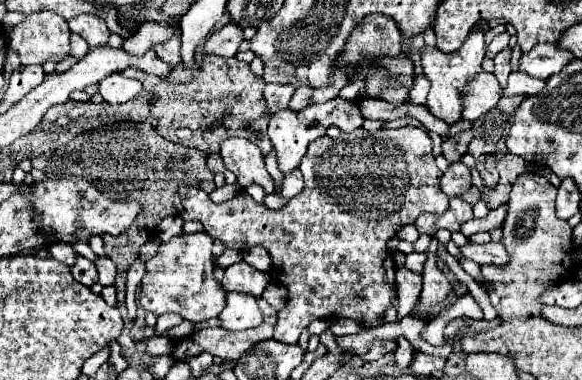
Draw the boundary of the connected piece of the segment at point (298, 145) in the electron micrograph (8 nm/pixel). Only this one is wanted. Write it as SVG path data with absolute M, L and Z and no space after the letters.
M331 99L327 103L321 103L321 105L311 105L311 107L305 107L303 111L279 111L271 117L269 121L269 139L277 151L277 163L279 163L279 169L283 175L291 173L293 169L299 167L301 163L301 157L305 155L307 147L325 135L325 131L335 125L339 127L343 133L351 133L353 129L361 127L363 123L363 117L359 115L359 103L351 103L351 101L343 101L343 99Z

